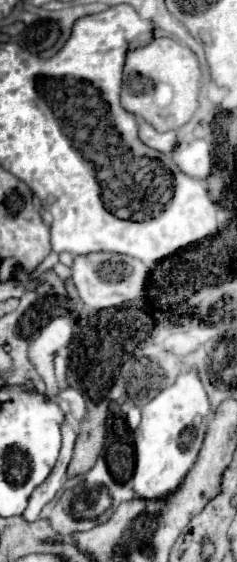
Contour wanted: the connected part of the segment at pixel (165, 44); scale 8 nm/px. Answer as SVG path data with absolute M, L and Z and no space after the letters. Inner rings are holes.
M170 37L154 39L152 43L130 49L126 53L122 77L122 107L128 113L142 117L156 131L180 129L198 109L200 65L194 51Z

